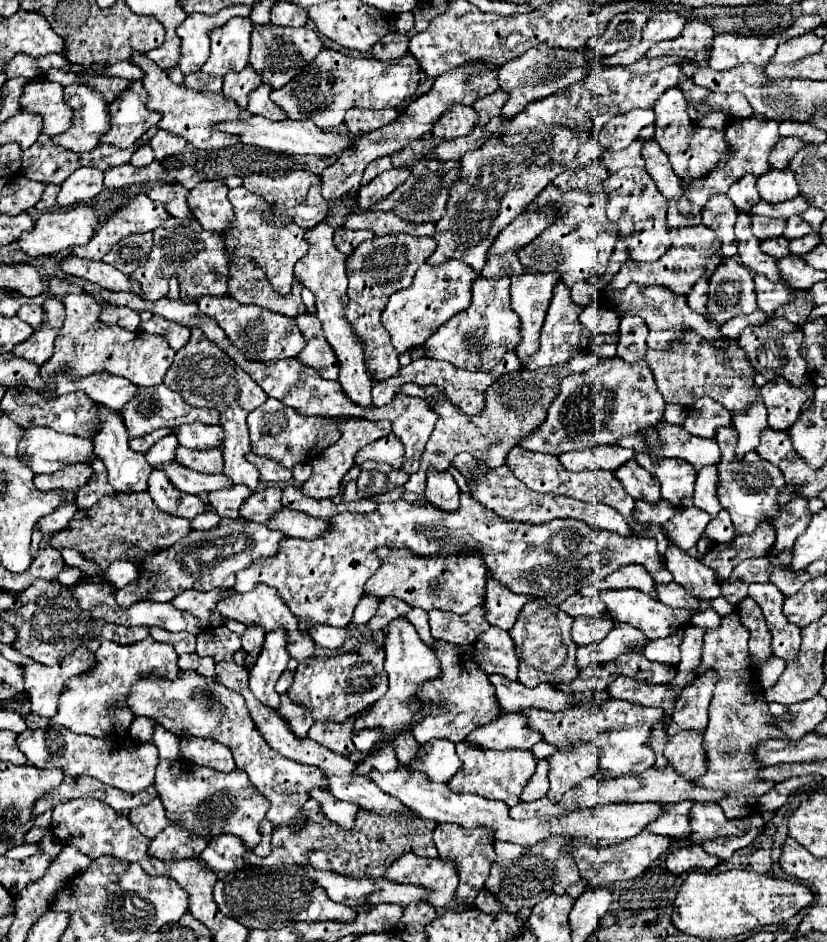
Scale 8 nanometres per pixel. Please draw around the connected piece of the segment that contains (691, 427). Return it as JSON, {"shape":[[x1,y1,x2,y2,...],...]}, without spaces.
{"shape":[[701,398,689,410,683,428,689,434,703,436,703,438,713,438,713,434,717,432,717,428,731,426,731,424,733,422,731,422,729,410,725,410,721,404,713,402,711,398]]}

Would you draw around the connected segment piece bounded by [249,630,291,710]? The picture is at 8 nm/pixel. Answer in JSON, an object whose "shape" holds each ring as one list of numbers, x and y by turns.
{"shape":[[285,630,267,632,255,668,249,672,249,688,255,698,275,710,279,708,279,694,275,692,275,684,291,660,289,652,285,650,285,642]]}

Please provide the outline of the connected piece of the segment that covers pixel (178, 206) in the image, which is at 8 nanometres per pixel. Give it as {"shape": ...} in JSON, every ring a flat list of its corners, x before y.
{"shape":[[161,184,161,186,153,186,147,196,151,200,159,200,163,202,165,210,169,210,171,216,175,218,191,218,193,212,189,210,189,204,187,204,187,194,189,190,185,190,183,186,173,186,173,184]]}

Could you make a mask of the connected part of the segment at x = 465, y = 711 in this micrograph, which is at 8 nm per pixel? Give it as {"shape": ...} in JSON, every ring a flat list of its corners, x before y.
{"shape":[[435,640,433,652,441,662,441,678,433,678,433,682,419,686,417,700,421,702,421,722,413,725,411,732,419,744,433,738,461,742,477,726,483,726,499,716,497,698,493,698,493,684,475,662,475,646,453,646,449,642]]}

